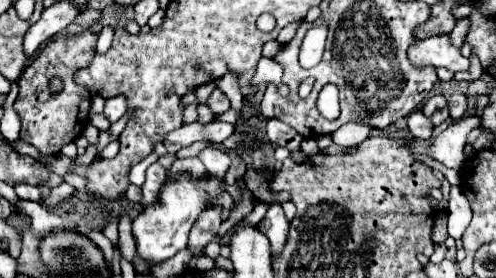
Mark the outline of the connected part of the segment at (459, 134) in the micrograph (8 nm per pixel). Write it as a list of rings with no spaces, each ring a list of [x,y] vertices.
[[[464,115],[458,121],[452,121],[448,125],[446,131],[442,131],[432,145],[428,147],[428,157],[432,157],[434,161],[442,163],[444,167],[450,169],[460,169],[466,161],[464,157],[464,145],[466,145],[466,137],[470,133],[470,129],[480,127],[480,117],[472,117],[472,115]]]

